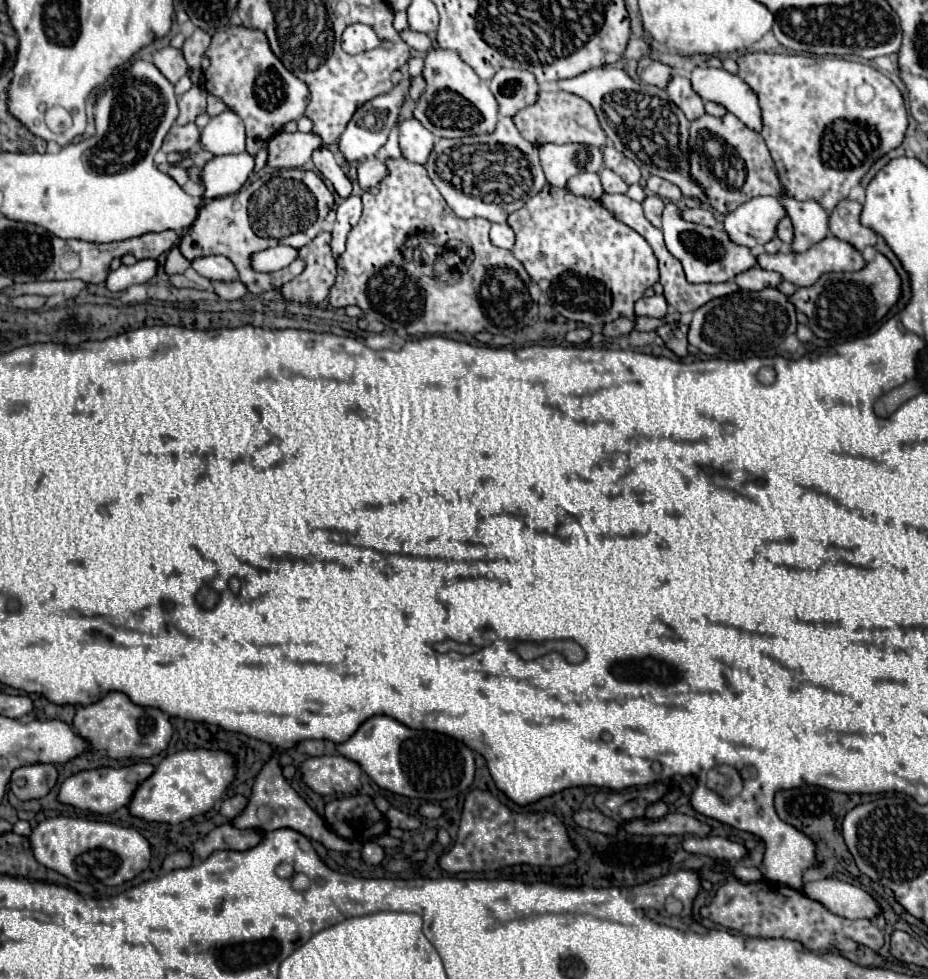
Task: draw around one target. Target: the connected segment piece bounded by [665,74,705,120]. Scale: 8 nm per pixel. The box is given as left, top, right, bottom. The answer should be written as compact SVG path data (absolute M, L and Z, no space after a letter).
M673 74L665 92L669 94L669 98L683 110L683 114L687 116L687 120L695 120L697 116L703 116L703 100L701 96L691 88L689 78Z

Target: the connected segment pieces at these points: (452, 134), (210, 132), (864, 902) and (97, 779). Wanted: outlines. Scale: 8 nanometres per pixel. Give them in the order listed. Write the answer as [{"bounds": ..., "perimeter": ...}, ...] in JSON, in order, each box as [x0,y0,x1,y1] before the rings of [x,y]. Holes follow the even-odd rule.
[{"bounds":[413,48,497,138],"perimeter":[[[429,48],[425,56],[423,80],[425,90],[415,104],[413,118],[419,120],[437,138],[461,138],[493,132],[497,124],[497,100],[489,92],[489,82],[481,80],[457,52]]]},{"bounds":[201,112,245,154],"perimeter":[[[223,112],[201,132],[201,144],[211,154],[239,154],[245,150],[245,126],[235,112]]]},{"bounds":[799,878,879,920],"perimeter":[[[821,878],[813,882],[803,882],[803,888],[799,892],[823,904],[829,912],[841,918],[871,920],[879,914],[879,904],[865,890],[837,878]]]},{"bounds":[57,762,153,814],"perimeter":[[[139,762],[139,764],[123,766],[123,768],[109,768],[107,766],[107,768],[97,768],[97,770],[83,770],[83,772],[69,776],[61,784],[57,800],[63,804],[81,808],[81,810],[95,812],[95,814],[111,814],[111,812],[127,806],[131,792],[135,792],[135,788],[143,780],[147,780],[151,774],[153,774],[153,766],[147,762]],[[131,768],[133,768],[133,772],[131,772]],[[131,778],[133,778],[133,782],[131,782]]]}]

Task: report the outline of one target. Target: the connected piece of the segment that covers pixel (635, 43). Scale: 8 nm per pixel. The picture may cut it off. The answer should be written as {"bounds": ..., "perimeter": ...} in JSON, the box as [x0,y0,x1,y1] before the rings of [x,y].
{"bounds":[623,40,649,60],"perimeter":[[[629,40],[627,42],[627,48],[625,48],[625,54],[623,58],[633,58],[633,60],[639,60],[643,54],[649,52],[649,44],[643,42],[643,40]]]}

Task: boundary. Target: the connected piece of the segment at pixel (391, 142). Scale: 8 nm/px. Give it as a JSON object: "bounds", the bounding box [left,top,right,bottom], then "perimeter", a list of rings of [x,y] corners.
{"bounds":[385,126,401,156],"perimeter":[[[397,126],[391,130],[389,138],[387,138],[387,144],[385,144],[385,150],[387,150],[387,156],[401,156],[401,150],[399,150],[399,144],[397,144]]]}

